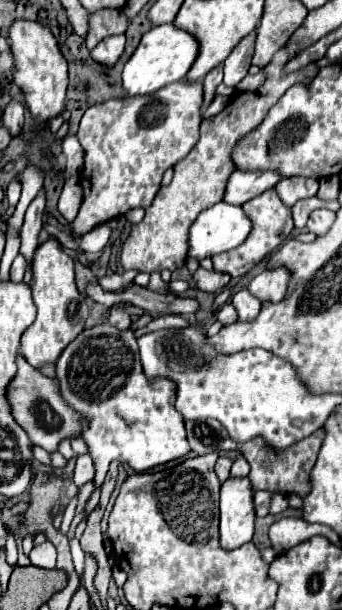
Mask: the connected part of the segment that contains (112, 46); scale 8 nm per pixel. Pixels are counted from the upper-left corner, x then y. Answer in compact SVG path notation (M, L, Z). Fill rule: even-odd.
M114 34L114 36L108 36L104 40L100 40L96 44L96 48L90 52L92 58L100 64L106 64L106 66L114 66L114 62L120 58L122 50L124 50L124 34Z

